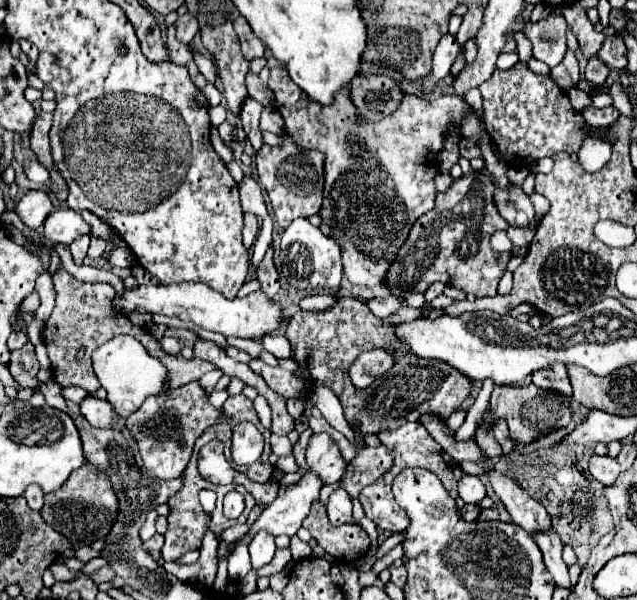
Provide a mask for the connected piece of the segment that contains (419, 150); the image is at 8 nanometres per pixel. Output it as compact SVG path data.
M285 66L271 68L269 76L269 88L275 94L275 110L285 120L285 132L291 136L291 140L299 148L319 150L325 156L325 190L323 190L323 206L321 206L321 220L331 226L331 238L341 248L343 258L343 270L351 284L357 286L385 286L383 278L385 272L399 250L399 244L403 244L403 238L407 238L407 232L411 230L411 224L425 212L429 212L435 204L435 174L439 170L437 154L443 148L443 140L449 132L449 128L455 128L461 136L461 118L471 112L469 104L451 94L443 98L435 98L433 102L425 98L417 98L411 94L405 94L401 106L381 122L363 122L359 120L359 112L351 102L349 88L341 88L335 94L333 104L321 106L319 102L311 100L299 86L289 78Z

